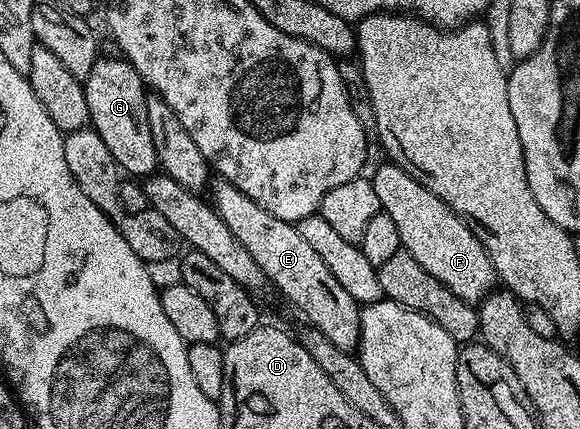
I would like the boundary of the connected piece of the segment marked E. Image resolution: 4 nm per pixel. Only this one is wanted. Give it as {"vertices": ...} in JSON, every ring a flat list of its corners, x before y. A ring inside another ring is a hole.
{"vertices":[[223,179,211,182,211,193,212,208,227,227,230,227,231,234,242,243,243,247,246,247,247,251,250,251,251,258,258,263,268,277,269,286,273,290,276,288,308,320,307,324,311,328,322,331,322,335,326,335,326,339,330,339,330,343,334,343,334,347,349,351,355,350,360,344,361,306,350,295,350,291,346,291,346,287,342,287,342,283,338,283,338,279,334,279,334,275,330,275,330,267,326,267,326,263,322,263,322,255,318,255,318,251,314,251,314,247,310,247,310,243,306,243,306,239,302,239,299,228,291,221,278,219,278,215,270,215,270,211,258,207,258,203,254,203,254,199,250,199,250,195,242,195,242,191,238,191,238,187,234,187]]}

